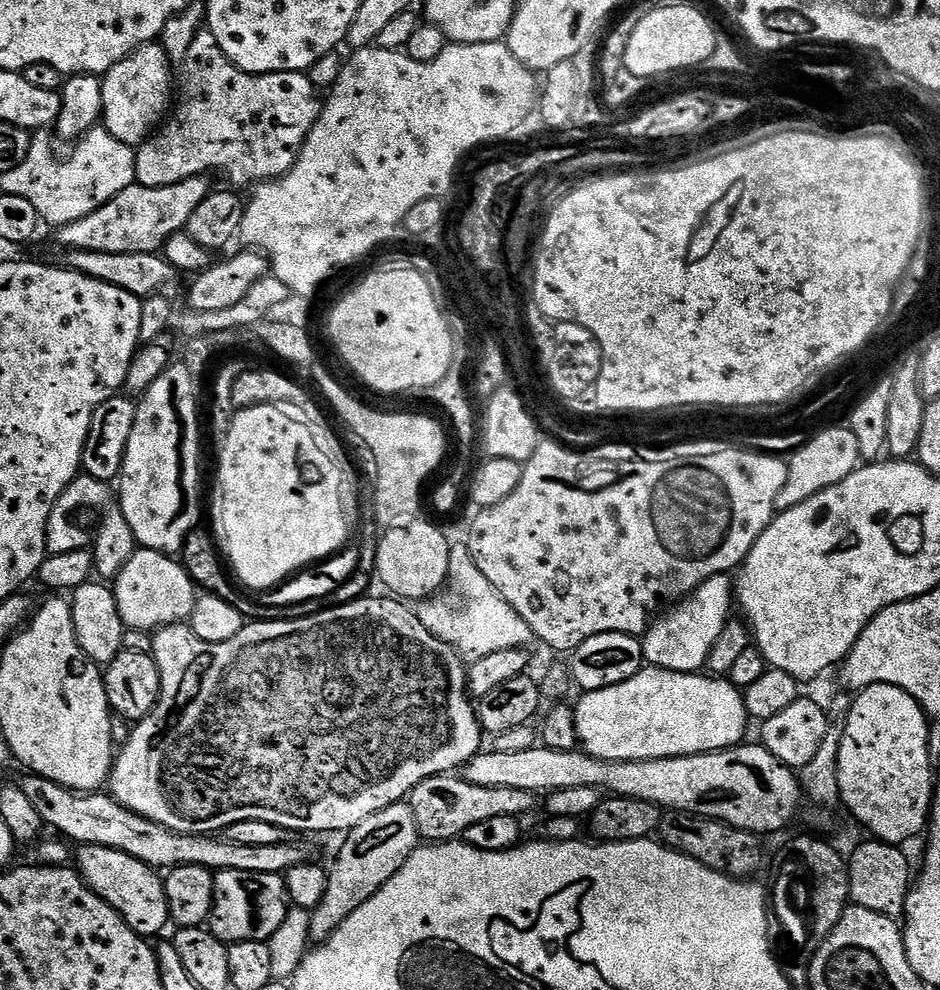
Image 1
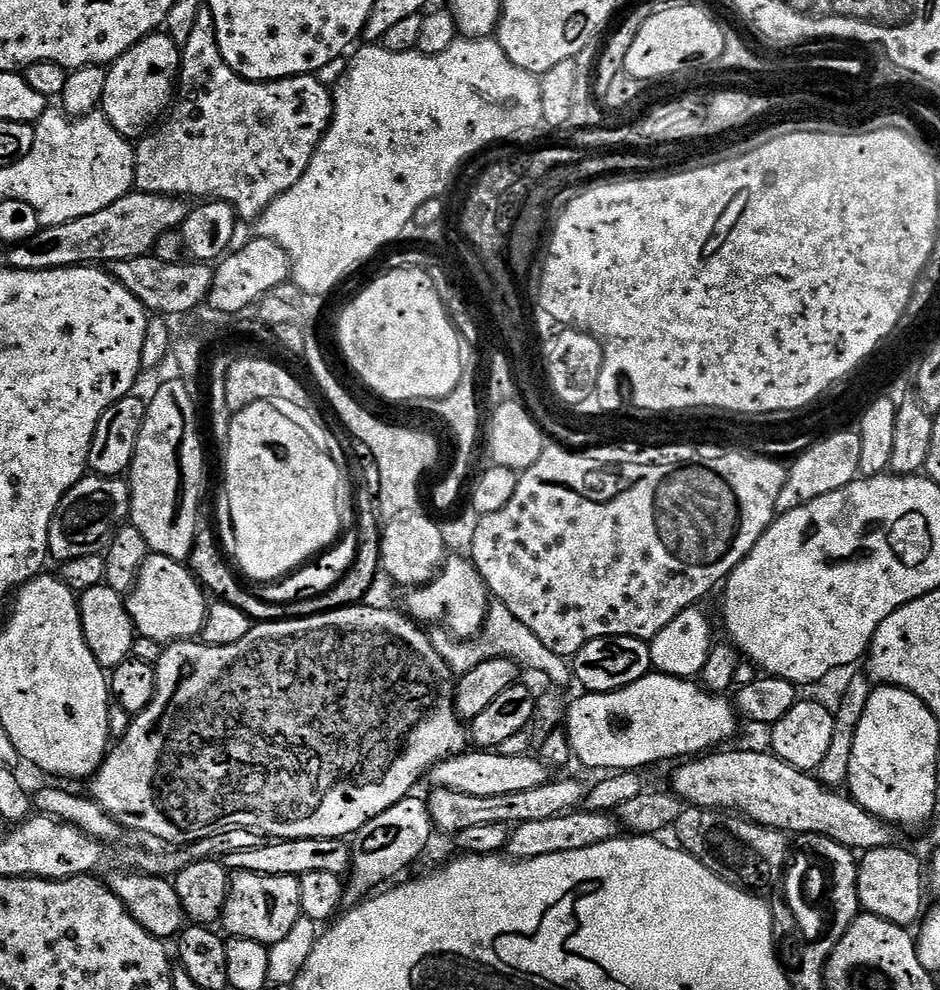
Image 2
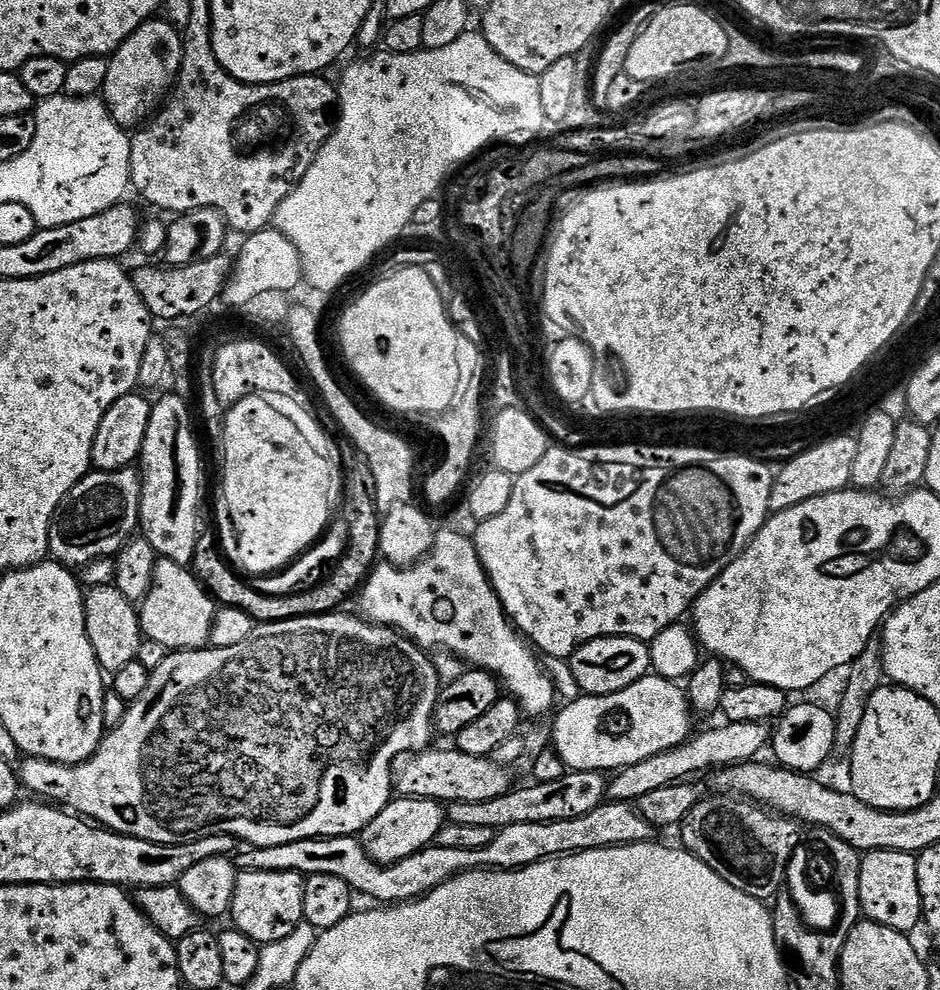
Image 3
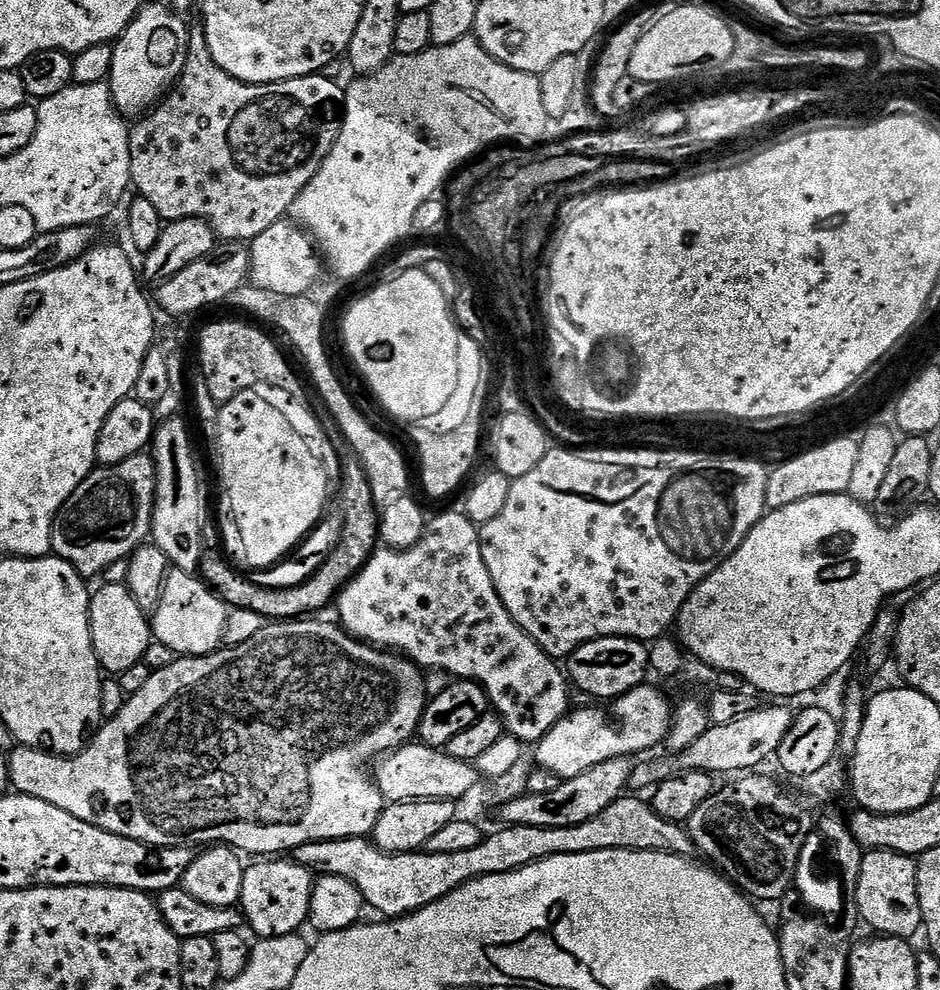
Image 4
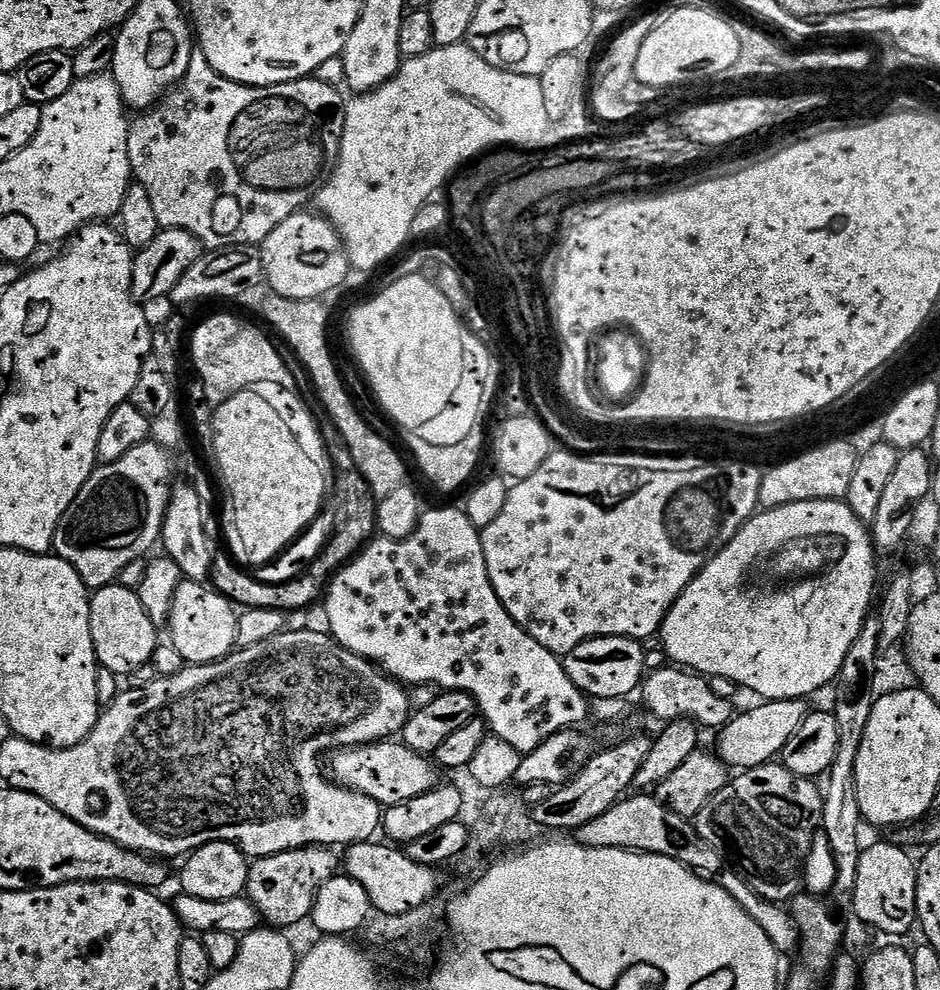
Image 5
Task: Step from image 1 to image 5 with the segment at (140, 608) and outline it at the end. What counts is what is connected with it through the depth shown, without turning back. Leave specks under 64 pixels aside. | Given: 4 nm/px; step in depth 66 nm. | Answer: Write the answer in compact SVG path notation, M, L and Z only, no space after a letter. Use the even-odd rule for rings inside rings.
M181 579L172 599L172 609L168 615L167 635L172 635L170 644L178 650L185 665L209 664L226 658L237 647L237 609L232 601L220 595L207 583Z

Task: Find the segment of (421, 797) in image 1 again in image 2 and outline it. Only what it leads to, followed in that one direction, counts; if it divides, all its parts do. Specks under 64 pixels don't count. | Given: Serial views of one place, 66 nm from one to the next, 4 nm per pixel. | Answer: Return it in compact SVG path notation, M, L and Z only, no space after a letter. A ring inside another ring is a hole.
M549 779L542 786L534 786L534 790L522 790L518 794L498 794L494 798L478 798L474 794L458 794L458 790L432 788L426 796L428 813L435 831L455 834L462 830L470 830L470 826L483 824L507 824L515 826L526 822L542 822L542 818L554 818L563 812L575 812L584 803L586 788L576 780Z

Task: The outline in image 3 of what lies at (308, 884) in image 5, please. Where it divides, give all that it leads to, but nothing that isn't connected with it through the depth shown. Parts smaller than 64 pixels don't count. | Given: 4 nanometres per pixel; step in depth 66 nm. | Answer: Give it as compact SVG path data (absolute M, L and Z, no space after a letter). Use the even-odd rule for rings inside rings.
M241 871L234 886L231 927L246 934L246 938L261 946L282 942L286 934L294 934L294 930L304 924L304 881L305 877L298 872Z

